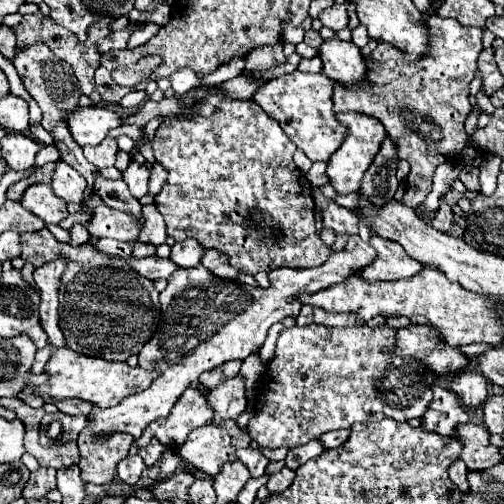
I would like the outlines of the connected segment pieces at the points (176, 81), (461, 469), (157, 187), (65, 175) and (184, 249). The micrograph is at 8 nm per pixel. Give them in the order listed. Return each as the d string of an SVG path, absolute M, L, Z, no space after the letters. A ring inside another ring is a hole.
M180 69L180 71L170 75L170 83L172 83L172 89L176 95L184 95L192 87L196 87L200 81L192 69Z
M454 461L454 463L450 465L450 479L458 485L458 489L460 489L462 493L468 491L466 475L468 475L468 467L466 467L462 461Z
M156 163L156 165L150 169L150 185L152 185L152 187L150 187L148 195L150 195L150 197L156 197L156 195L162 191L164 181L166 181L166 173L164 173L162 165Z
M66 161L56 163L54 179L52 179L52 189L58 197L62 197L66 203L82 203L84 191L86 191L86 179L78 175L74 167L70 167Z
M184 239L182 243L174 243L174 245L172 245L170 259L172 259L176 265L194 267L194 265L198 265L202 253L204 253L204 247L202 247L196 239Z

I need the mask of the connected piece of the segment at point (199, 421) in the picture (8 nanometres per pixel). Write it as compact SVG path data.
M188 387L166 419L158 419L146 427L142 437L136 441L136 447L144 447L152 437L164 445L180 447L192 429L198 429L208 421L212 421L212 409L206 401L204 389Z

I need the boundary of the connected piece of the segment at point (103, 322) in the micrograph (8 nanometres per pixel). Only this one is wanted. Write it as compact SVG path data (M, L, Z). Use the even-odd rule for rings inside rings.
M48 229L22 235L20 257L26 263L42 267L46 261L56 257L56 253L66 253L66 257L70 257L70 265L62 273L58 293L60 329L66 337L66 345L82 355L104 357L110 361L126 361L130 355L138 353L152 339L160 319L158 291L154 283L150 279L142 279L142 275L126 267L122 261L108 259L92 247L70 247L56 241ZM100 267L122 269L126 273L100 273Z

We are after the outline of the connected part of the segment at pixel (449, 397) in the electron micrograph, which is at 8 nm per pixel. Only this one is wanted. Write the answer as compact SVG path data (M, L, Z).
M434 385L434 399L422 417L422 429L454 437L456 425L462 423L468 423L468 415L458 403L456 395L440 385Z

